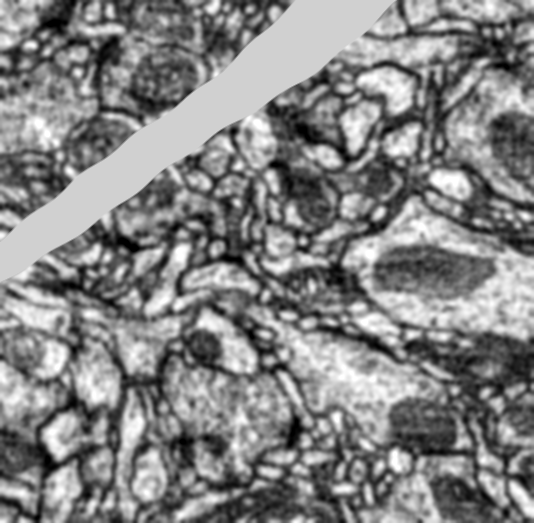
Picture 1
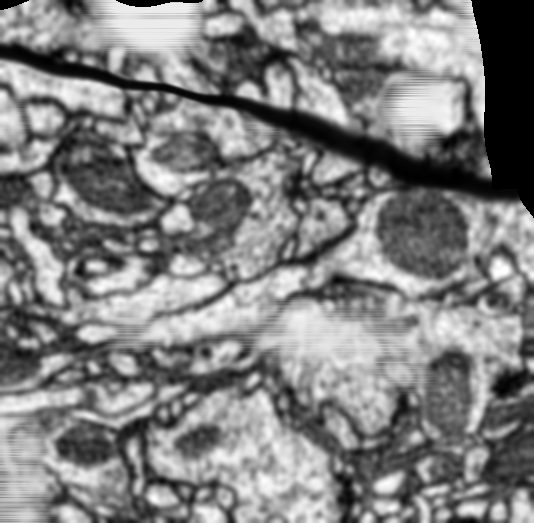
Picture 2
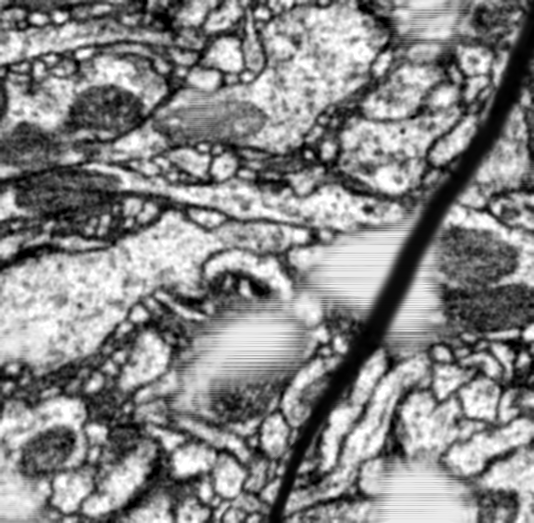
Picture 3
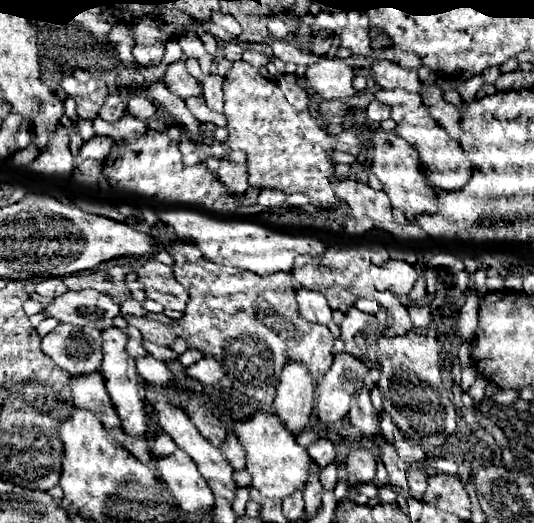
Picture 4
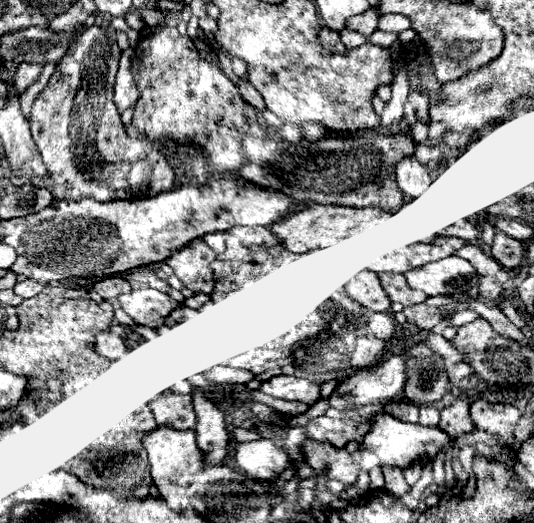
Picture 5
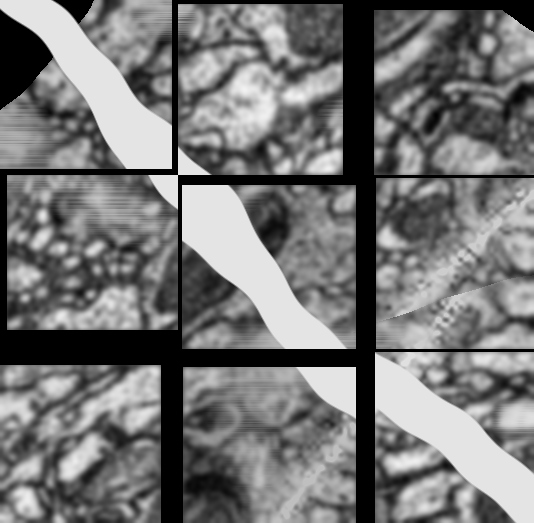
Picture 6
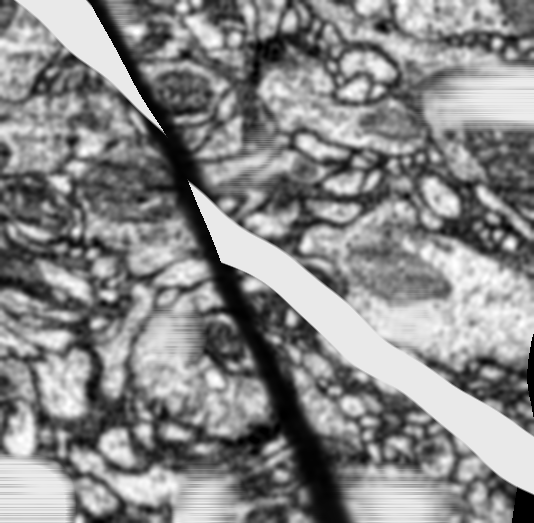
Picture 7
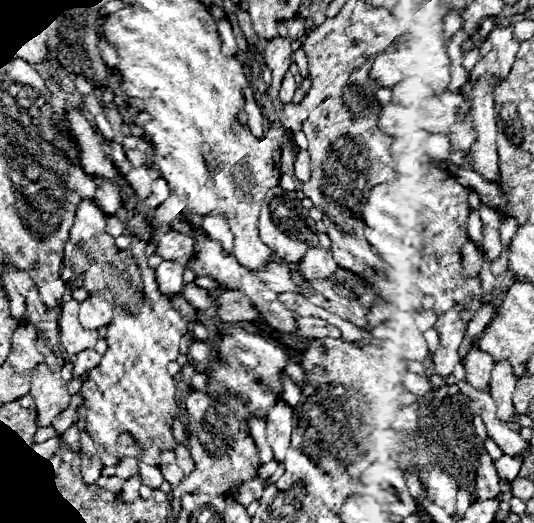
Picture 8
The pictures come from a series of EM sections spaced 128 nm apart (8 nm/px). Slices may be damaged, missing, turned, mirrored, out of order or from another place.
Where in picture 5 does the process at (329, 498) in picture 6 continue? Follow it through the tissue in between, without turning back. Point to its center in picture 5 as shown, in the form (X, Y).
(212, 437)

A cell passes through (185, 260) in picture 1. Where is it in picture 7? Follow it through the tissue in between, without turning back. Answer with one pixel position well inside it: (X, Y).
(112, 343)

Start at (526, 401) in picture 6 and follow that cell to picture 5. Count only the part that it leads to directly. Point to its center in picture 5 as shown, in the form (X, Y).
(259, 459)

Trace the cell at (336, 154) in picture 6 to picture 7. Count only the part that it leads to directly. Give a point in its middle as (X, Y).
(314, 147)

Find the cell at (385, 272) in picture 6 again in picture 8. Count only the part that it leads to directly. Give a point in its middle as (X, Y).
(274, 274)

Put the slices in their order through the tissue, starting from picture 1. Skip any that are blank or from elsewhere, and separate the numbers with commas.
1, 7, 8, 3, 2, 5, 4, 6

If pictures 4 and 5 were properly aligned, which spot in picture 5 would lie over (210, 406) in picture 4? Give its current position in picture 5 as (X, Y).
(293, 401)

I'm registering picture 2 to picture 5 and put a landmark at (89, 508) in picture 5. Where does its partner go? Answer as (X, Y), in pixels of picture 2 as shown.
(404, 31)

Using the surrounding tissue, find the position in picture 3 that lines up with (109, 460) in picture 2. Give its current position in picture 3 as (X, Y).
(148, 95)

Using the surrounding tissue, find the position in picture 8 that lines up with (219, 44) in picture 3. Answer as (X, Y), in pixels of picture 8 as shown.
(65, 341)

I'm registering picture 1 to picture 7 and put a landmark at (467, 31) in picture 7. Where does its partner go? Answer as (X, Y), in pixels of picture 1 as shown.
(474, 13)

